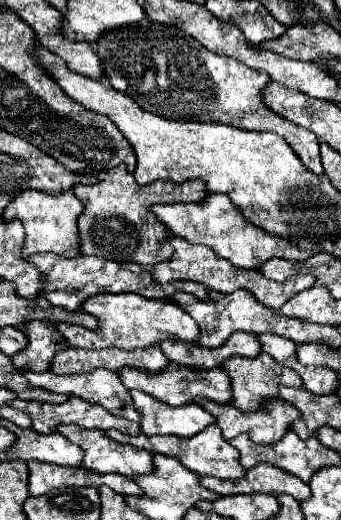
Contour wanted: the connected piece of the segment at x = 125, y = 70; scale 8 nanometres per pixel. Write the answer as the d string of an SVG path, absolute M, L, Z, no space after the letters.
M152 20L108 30L92 48L104 66L108 84L128 94L142 110L168 120L220 122L250 132L274 132L292 146L310 172L318 176L324 174L318 138L310 130L272 114L272 110L260 102L260 90L270 82L262 70L252 70L234 58L214 54L180 28Z

